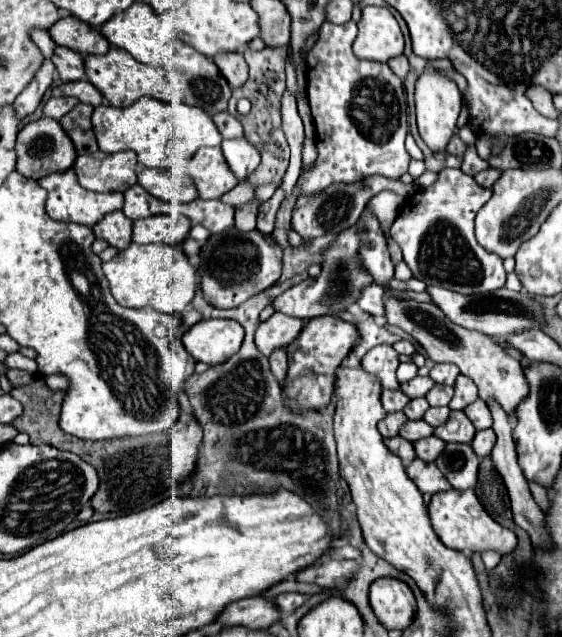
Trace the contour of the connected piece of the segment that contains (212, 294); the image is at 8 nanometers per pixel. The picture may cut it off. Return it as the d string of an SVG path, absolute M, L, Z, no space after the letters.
M238 228L212 234L206 244L200 248L202 264L198 268L200 286L204 300L216 308L236 308L246 302L250 296L272 286L282 274L282 248L272 236L266 236L258 230L240 232Z

